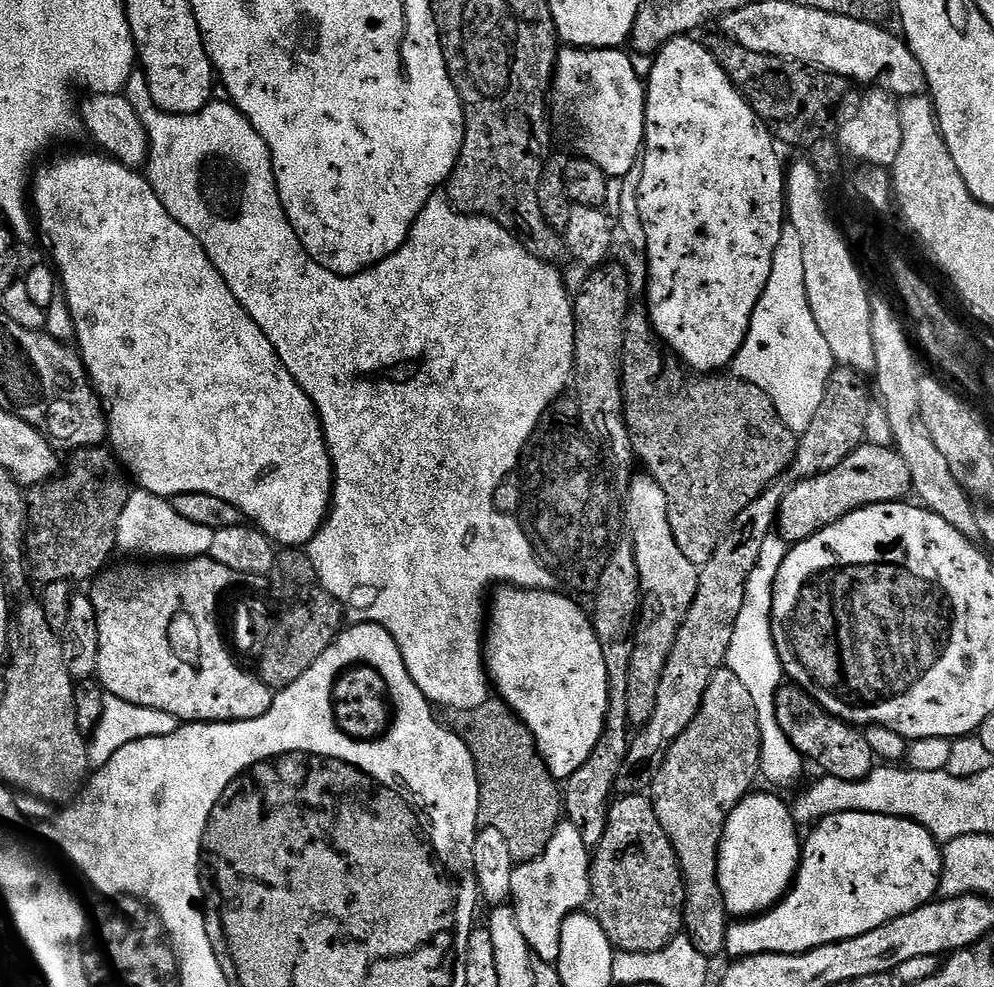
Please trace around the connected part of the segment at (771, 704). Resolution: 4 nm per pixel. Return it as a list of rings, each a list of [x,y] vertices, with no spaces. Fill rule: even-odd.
[[[776,534],[769,535],[762,544],[760,558],[748,580],[743,606],[735,621],[732,642],[724,663],[742,686],[746,687],[754,703],[760,734],[761,777],[774,786],[784,788],[792,785],[799,778],[804,766],[800,752],[782,734],[776,712],[776,694],[784,682],[782,680],[784,667],[777,654],[776,644],[773,642],[771,615],[773,586],[776,583],[778,570],[787,556],[787,549],[788,545]]]

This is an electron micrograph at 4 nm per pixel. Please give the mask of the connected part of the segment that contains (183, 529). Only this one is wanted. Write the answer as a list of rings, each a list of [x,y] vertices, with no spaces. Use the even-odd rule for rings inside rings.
[[[136,490],[131,493],[122,510],[122,518],[118,518],[118,534],[116,535],[116,547],[122,553],[129,552],[132,558],[171,558],[173,561],[190,560],[193,556],[209,555],[214,546],[214,530],[206,526],[194,526],[186,518],[178,518],[178,514],[172,508],[171,503],[165,497],[155,496],[153,492]]]

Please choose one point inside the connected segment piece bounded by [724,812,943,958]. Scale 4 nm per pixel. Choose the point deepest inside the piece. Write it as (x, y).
(858, 870)

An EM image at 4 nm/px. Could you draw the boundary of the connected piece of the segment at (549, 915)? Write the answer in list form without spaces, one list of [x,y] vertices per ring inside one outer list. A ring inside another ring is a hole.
[[[562,822],[554,830],[544,853],[536,860],[520,862],[512,869],[512,895],[510,907],[516,913],[516,922],[533,957],[555,965],[559,958],[559,943],[562,942],[562,924],[568,915],[579,913],[589,903],[592,895],[590,849],[573,824]]]

